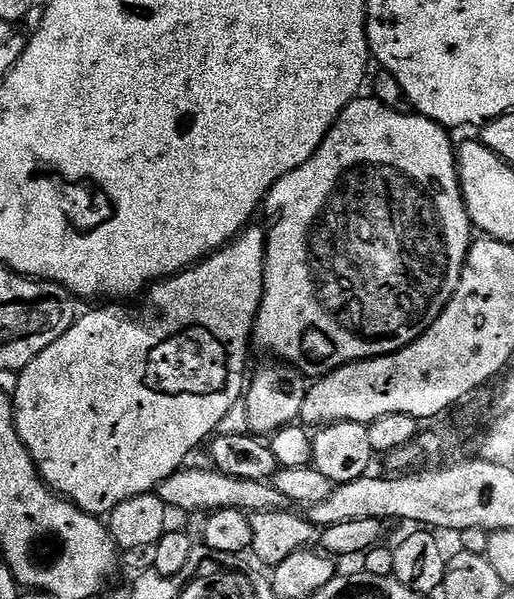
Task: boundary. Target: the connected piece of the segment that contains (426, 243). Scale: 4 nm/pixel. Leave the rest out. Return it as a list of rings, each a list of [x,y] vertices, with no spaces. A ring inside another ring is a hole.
[[[357,97],[345,111],[341,111],[336,124],[328,130],[319,149],[302,166],[282,177],[272,187],[266,200],[266,211],[280,215],[276,224],[267,228],[268,244],[264,254],[264,292],[256,314],[254,328],[255,346],[269,351],[269,356],[296,367],[309,380],[315,381],[321,375],[329,375],[334,369],[401,351],[409,347],[450,305],[462,277],[464,262],[474,242],[474,228],[464,204],[460,188],[460,171],[456,167],[457,148],[447,130],[432,119],[419,113],[404,114],[382,104],[375,97]]]

